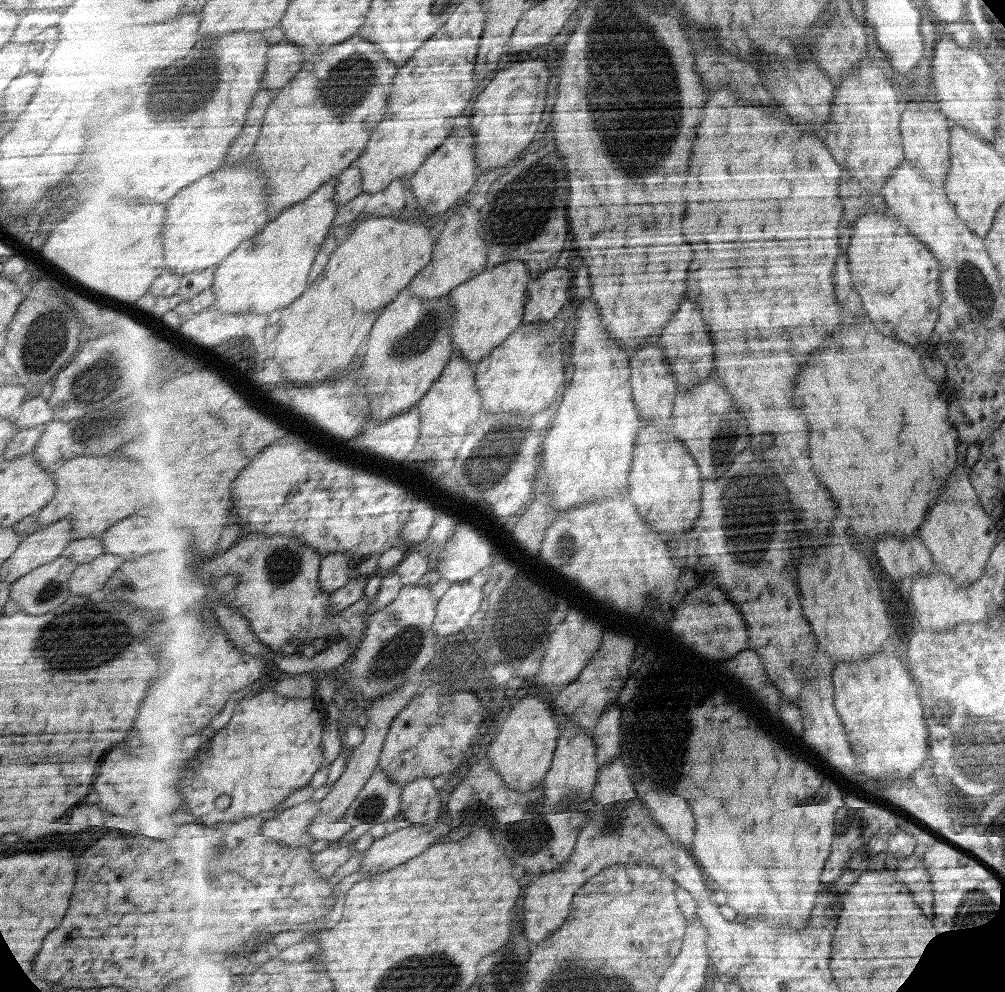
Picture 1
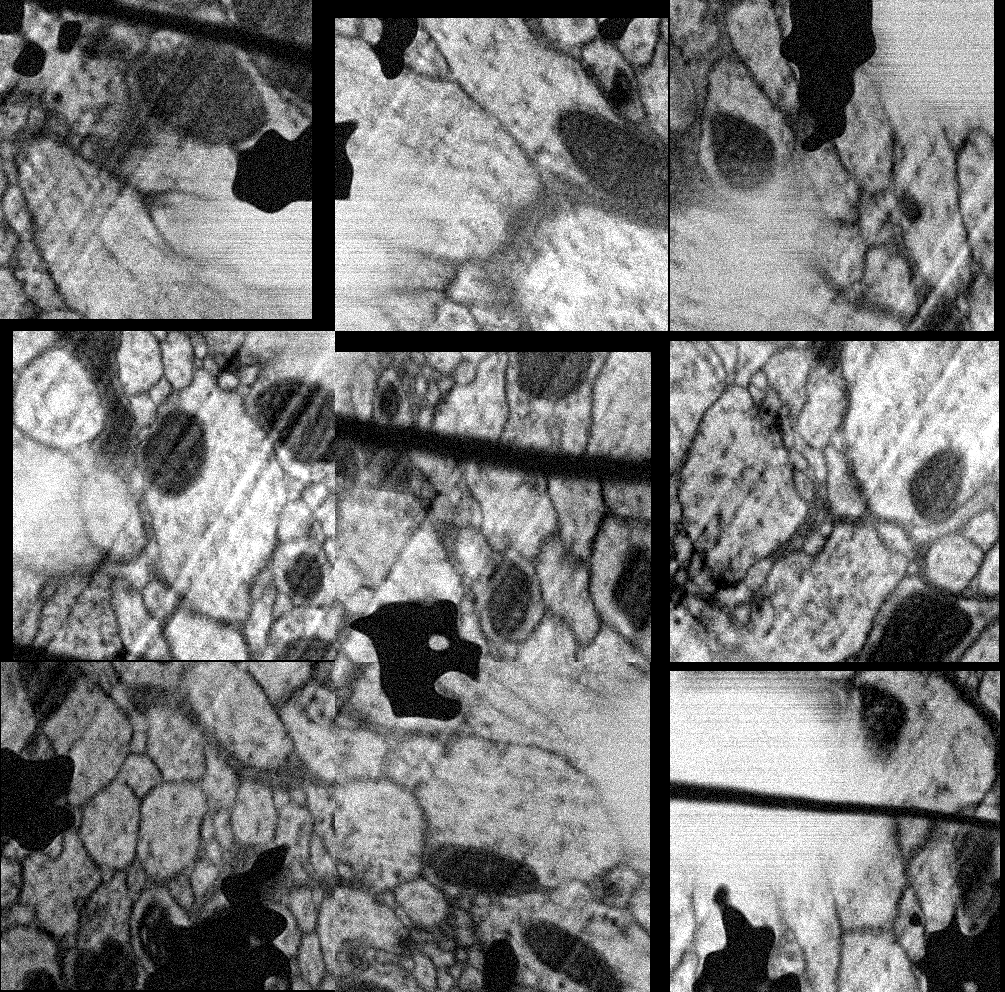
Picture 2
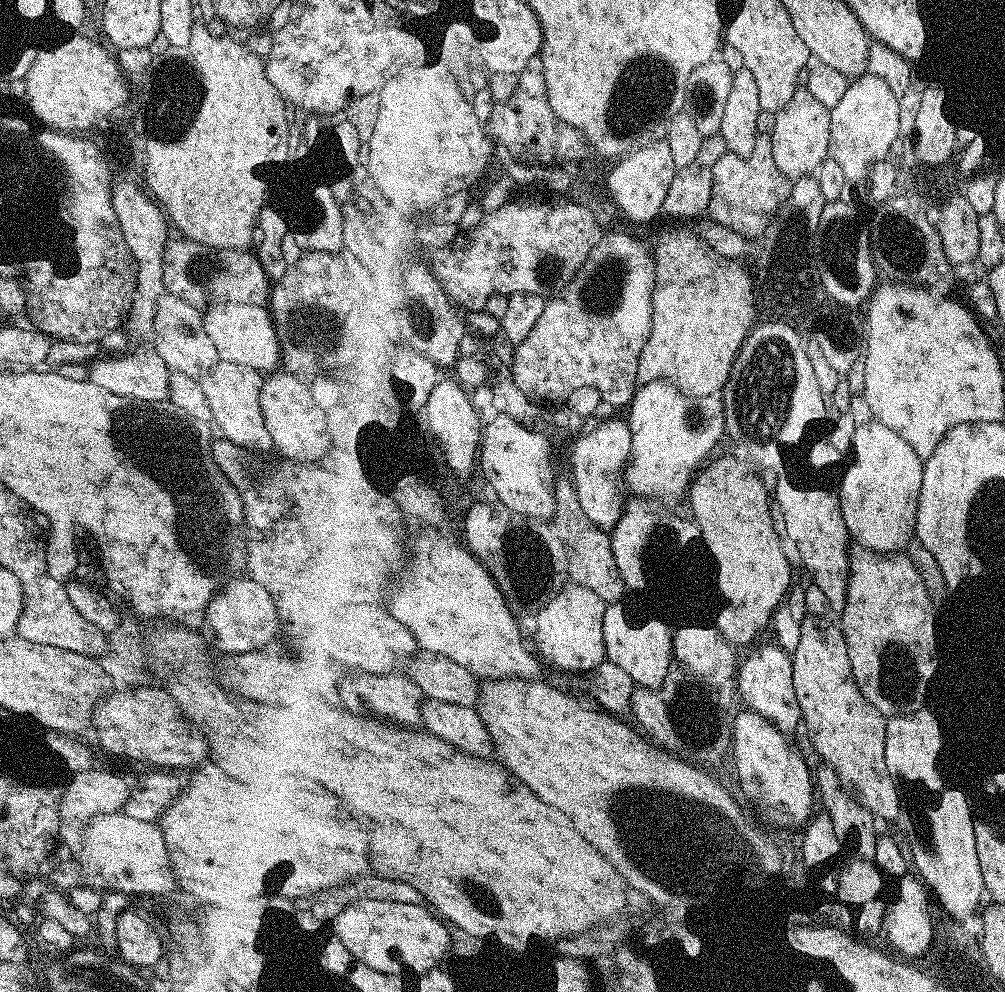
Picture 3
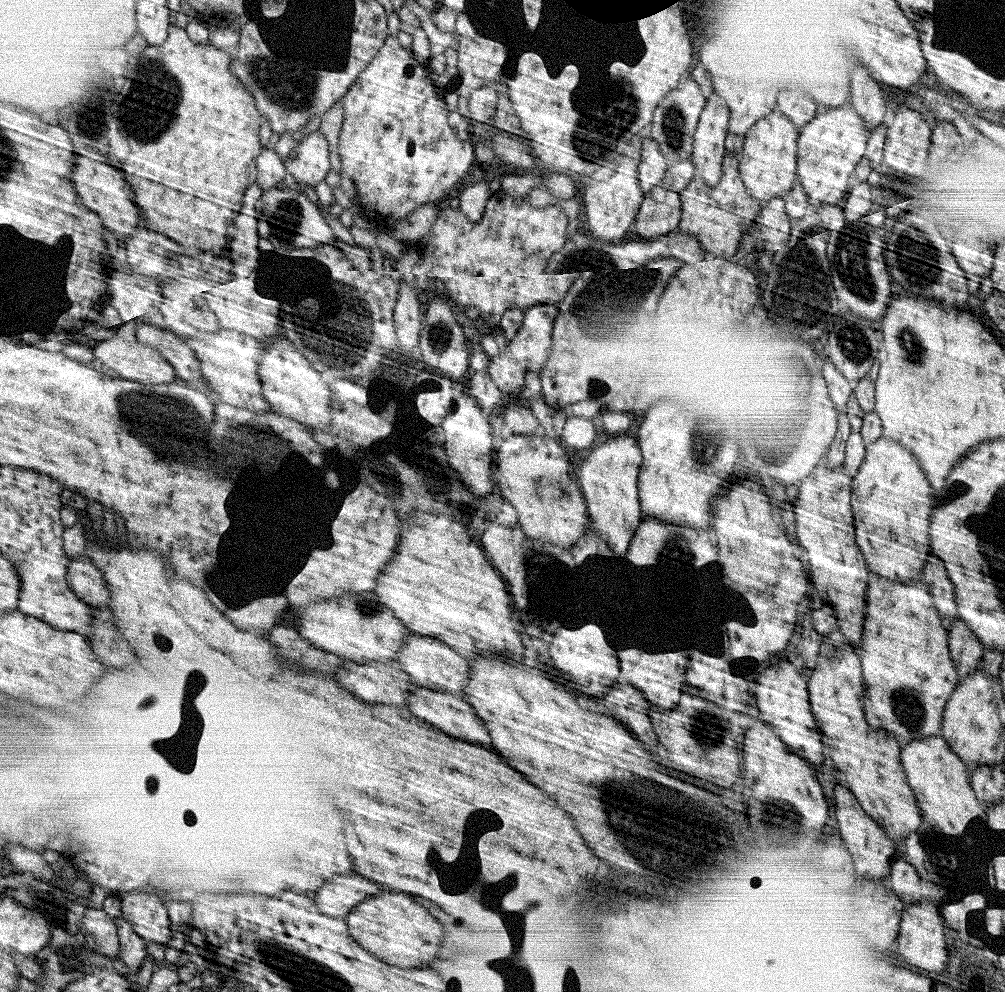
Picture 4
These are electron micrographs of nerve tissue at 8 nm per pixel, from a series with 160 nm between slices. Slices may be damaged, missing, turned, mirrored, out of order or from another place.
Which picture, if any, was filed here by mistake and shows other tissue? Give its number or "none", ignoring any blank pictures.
none

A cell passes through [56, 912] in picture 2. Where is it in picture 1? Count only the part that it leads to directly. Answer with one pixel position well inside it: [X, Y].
[95, 492]

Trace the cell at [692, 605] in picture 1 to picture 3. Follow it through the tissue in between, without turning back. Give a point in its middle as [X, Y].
[243, 618]

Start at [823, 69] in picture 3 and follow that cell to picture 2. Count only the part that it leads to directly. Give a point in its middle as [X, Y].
[141, 772]

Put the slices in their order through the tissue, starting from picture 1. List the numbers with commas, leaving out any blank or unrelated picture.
1, 3, 4, 2

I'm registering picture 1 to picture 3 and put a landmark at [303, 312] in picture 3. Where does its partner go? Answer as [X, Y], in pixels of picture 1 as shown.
[466, 743]

